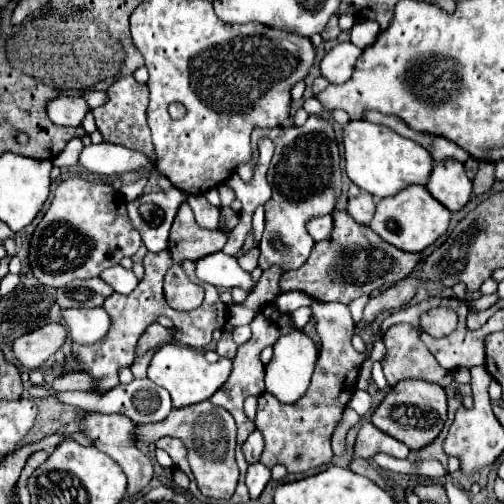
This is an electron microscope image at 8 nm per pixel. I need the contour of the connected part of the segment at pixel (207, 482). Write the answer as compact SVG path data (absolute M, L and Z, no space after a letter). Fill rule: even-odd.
M208 400L204 404L188 406L188 408L172 408L166 420L156 424L142 424L134 428L136 440L144 442L146 446L156 444L156 440L164 436L180 438L188 450L188 462L194 472L196 484L206 498L214 500L228 500L238 484L238 466L235 460L237 428L234 418L224 408L216 408Z

